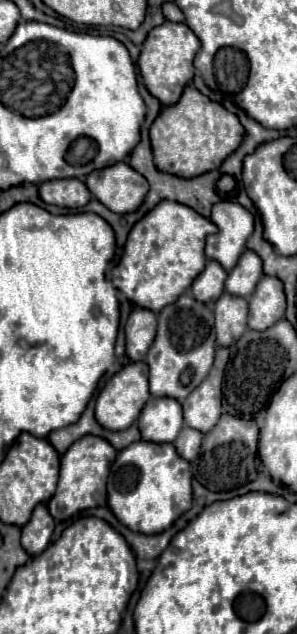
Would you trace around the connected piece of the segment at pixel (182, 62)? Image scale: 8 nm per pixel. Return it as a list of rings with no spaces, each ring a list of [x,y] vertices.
[[[165,21],[163,25],[159,25],[159,27],[149,31],[149,35],[147,35],[145,43],[143,43],[143,49],[141,49],[137,65],[139,65],[141,77],[145,81],[145,87],[163,105],[177,103],[177,99],[181,97],[183,89],[191,83],[191,79],[195,75],[193,59],[195,59],[197,51],[199,51],[199,37],[185,23]]]

